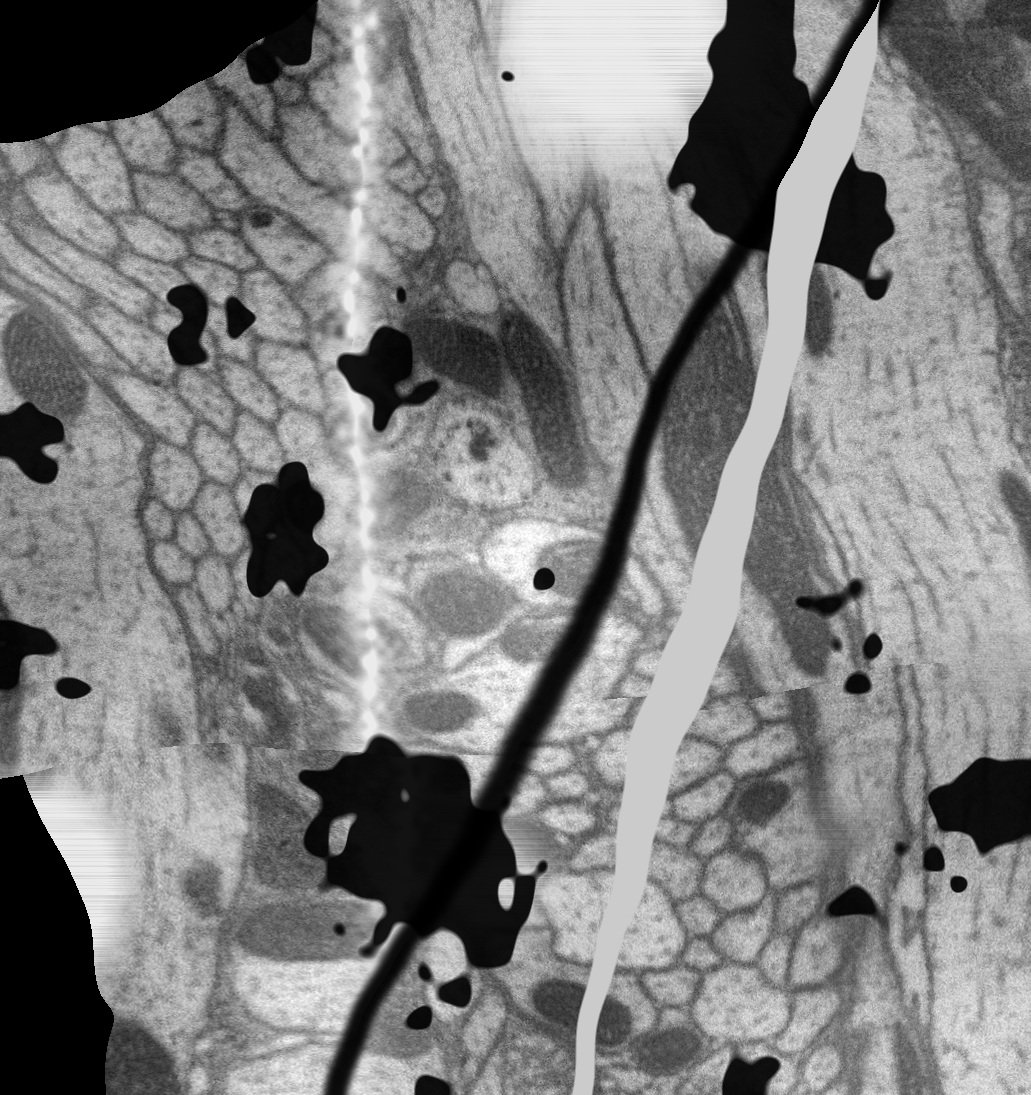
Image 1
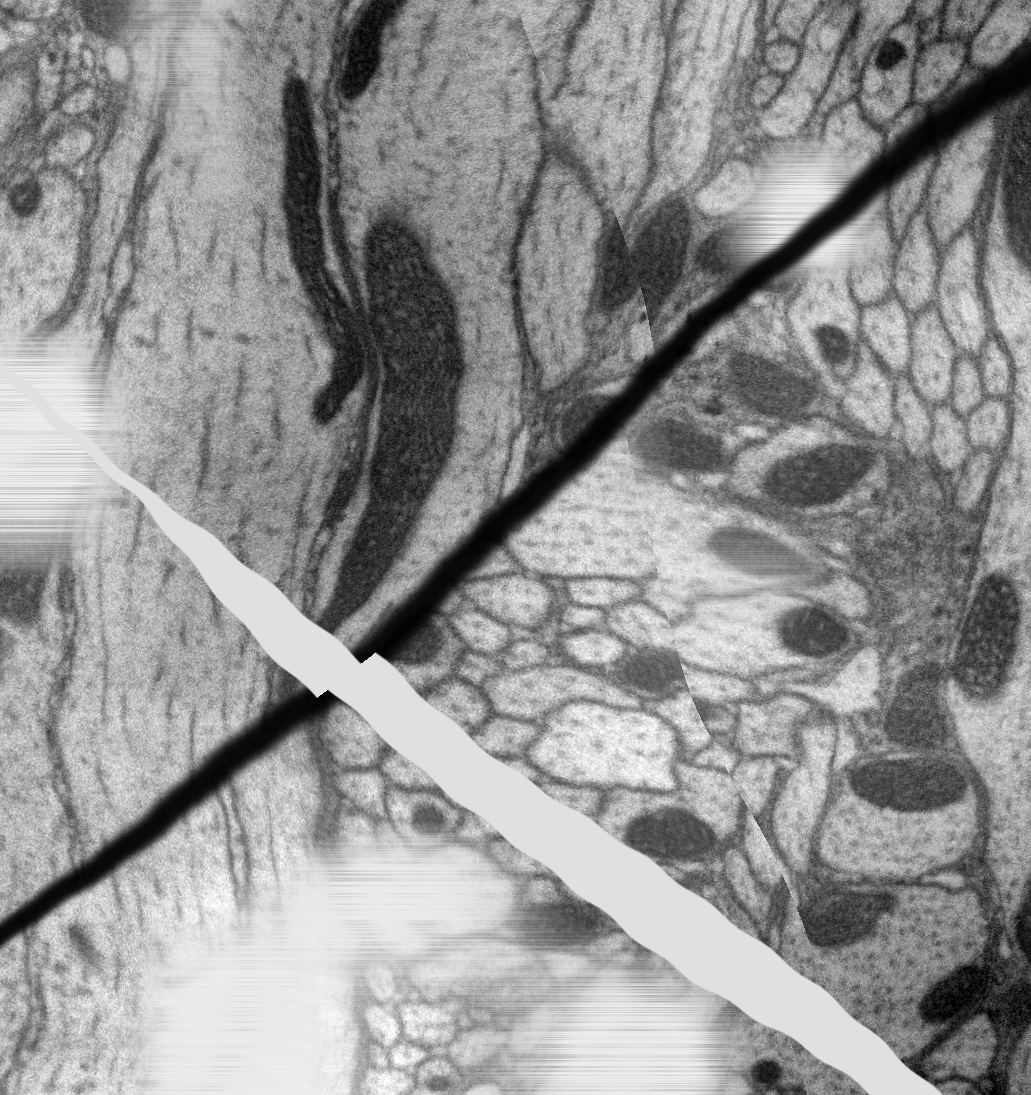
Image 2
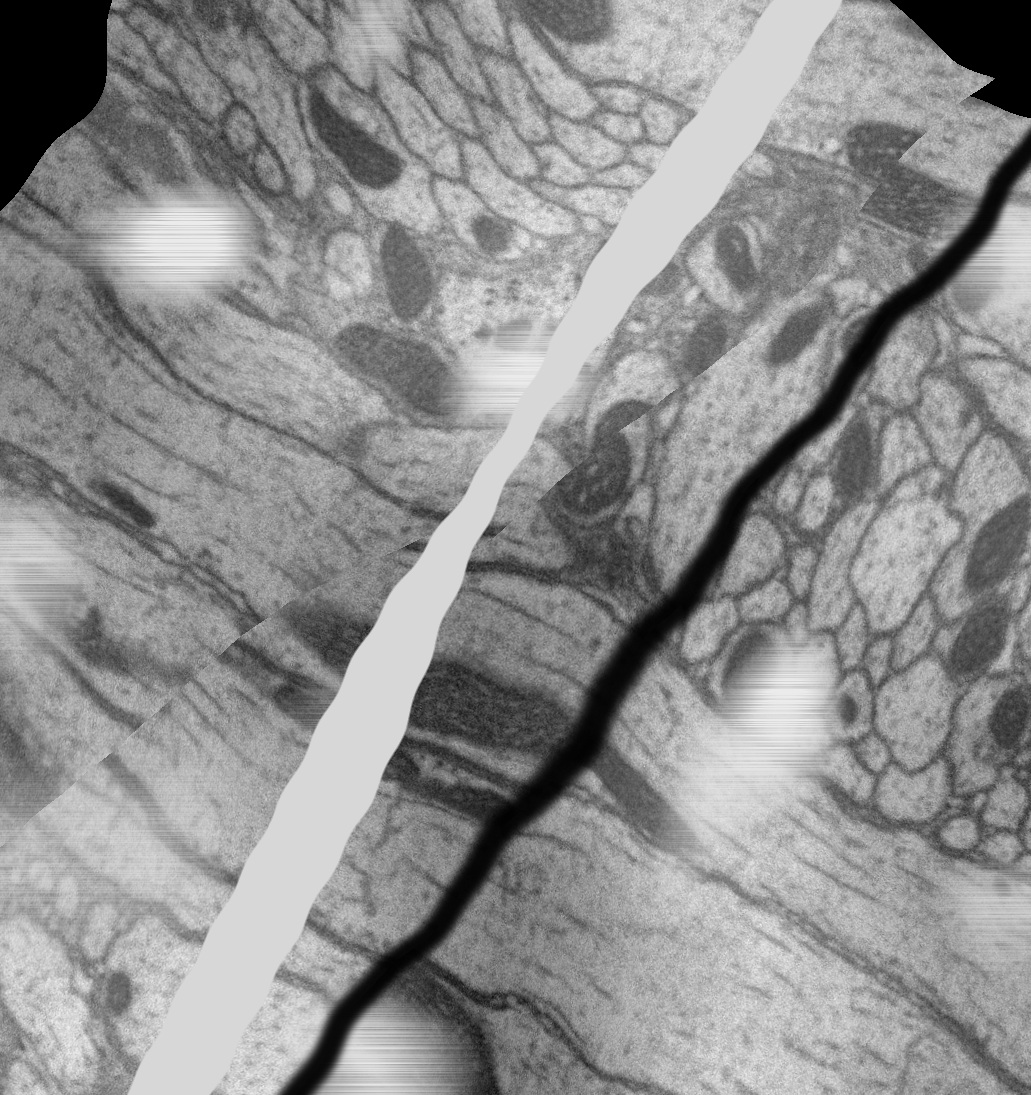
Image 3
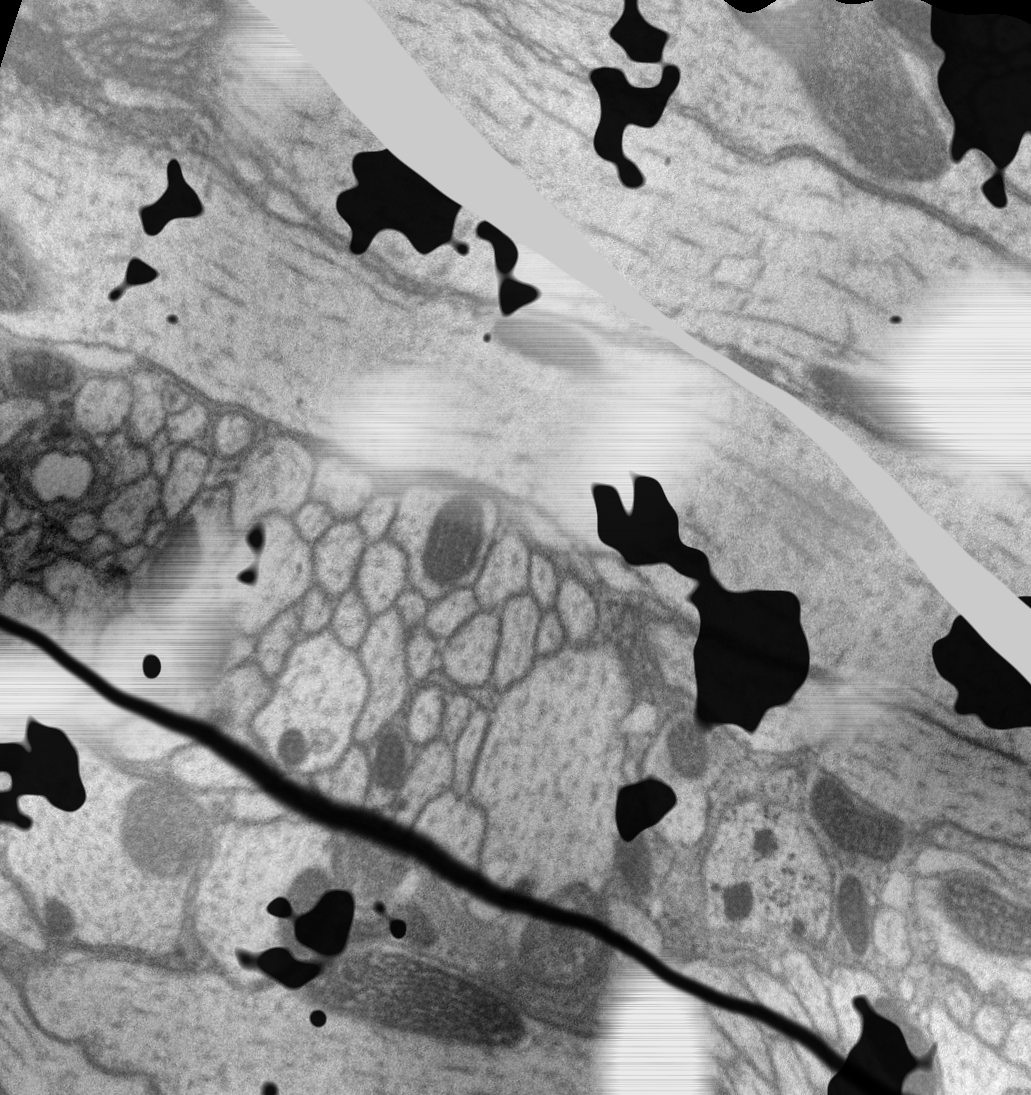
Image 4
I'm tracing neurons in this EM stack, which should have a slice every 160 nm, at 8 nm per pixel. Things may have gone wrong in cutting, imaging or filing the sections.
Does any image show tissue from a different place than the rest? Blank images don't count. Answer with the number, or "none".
none

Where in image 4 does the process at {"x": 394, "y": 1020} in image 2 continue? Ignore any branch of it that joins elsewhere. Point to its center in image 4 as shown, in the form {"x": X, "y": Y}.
{"x": 193, "y": 421}

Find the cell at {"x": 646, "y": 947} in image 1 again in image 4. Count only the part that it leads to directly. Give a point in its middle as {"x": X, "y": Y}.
{"x": 307, "y": 719}

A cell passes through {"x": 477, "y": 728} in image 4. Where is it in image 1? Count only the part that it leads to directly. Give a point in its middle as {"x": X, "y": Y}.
{"x": 543, "y": 760}

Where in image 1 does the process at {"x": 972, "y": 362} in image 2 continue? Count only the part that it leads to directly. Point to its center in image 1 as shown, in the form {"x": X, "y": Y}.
{"x": 191, "y": 539}

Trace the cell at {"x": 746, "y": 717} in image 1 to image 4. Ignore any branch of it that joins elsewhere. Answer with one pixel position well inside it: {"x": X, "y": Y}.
{"x": 518, "y": 624}

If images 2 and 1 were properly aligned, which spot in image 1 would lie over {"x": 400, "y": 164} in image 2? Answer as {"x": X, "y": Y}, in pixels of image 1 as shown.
{"x": 708, "y": 262}

